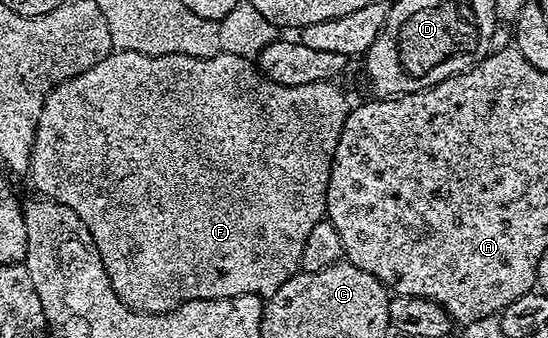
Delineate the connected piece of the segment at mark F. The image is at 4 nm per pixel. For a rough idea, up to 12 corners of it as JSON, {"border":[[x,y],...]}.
{"border":[[113,50],[26,176],[135,312],[267,298],[350,111]]}

